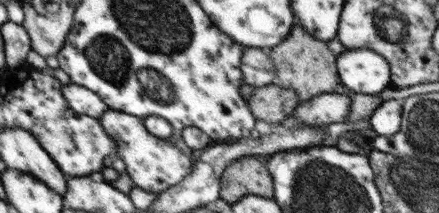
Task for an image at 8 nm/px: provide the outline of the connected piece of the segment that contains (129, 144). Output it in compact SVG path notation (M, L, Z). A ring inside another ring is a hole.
M106 109L99 120L108 137L114 140L118 148L117 157L124 161L125 171L136 187L152 194L161 193L184 180L184 176L192 172L193 164L190 154L182 151L172 140L164 140L149 134L140 117Z

